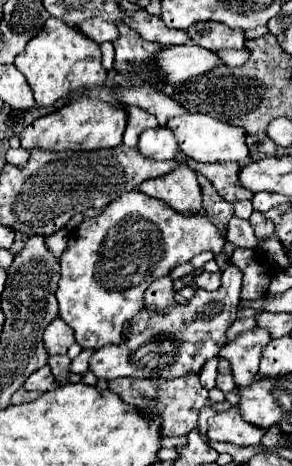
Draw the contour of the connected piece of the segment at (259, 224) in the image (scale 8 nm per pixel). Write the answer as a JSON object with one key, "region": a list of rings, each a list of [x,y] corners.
{"region":[[[253,211],[253,215],[249,217],[249,221],[251,221],[253,229],[255,229],[255,237],[257,237],[257,241],[265,241],[265,239],[269,239],[269,237],[275,233],[275,225],[273,225],[273,221],[265,219],[263,213],[259,213],[259,211]]]}

